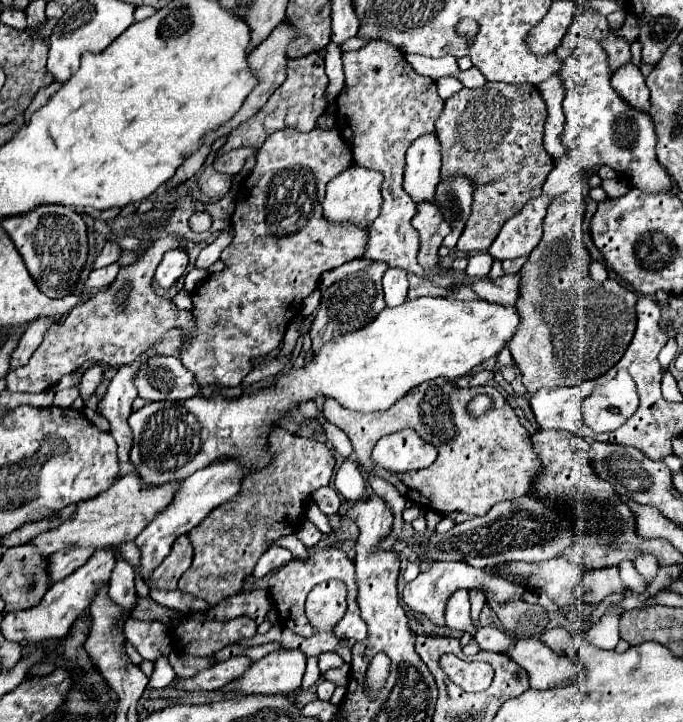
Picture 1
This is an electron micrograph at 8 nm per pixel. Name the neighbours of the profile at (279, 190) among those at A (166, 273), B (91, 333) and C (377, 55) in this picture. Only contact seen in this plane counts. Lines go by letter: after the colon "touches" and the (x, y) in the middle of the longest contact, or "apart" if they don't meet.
A: apart
B: touches (163, 335)
C: touches (346, 143)

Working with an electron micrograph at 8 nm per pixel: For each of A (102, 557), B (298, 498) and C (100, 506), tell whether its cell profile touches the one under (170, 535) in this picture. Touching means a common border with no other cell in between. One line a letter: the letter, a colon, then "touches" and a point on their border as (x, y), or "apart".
A: apart
B: touches (217, 506)
C: touches (158, 512)

